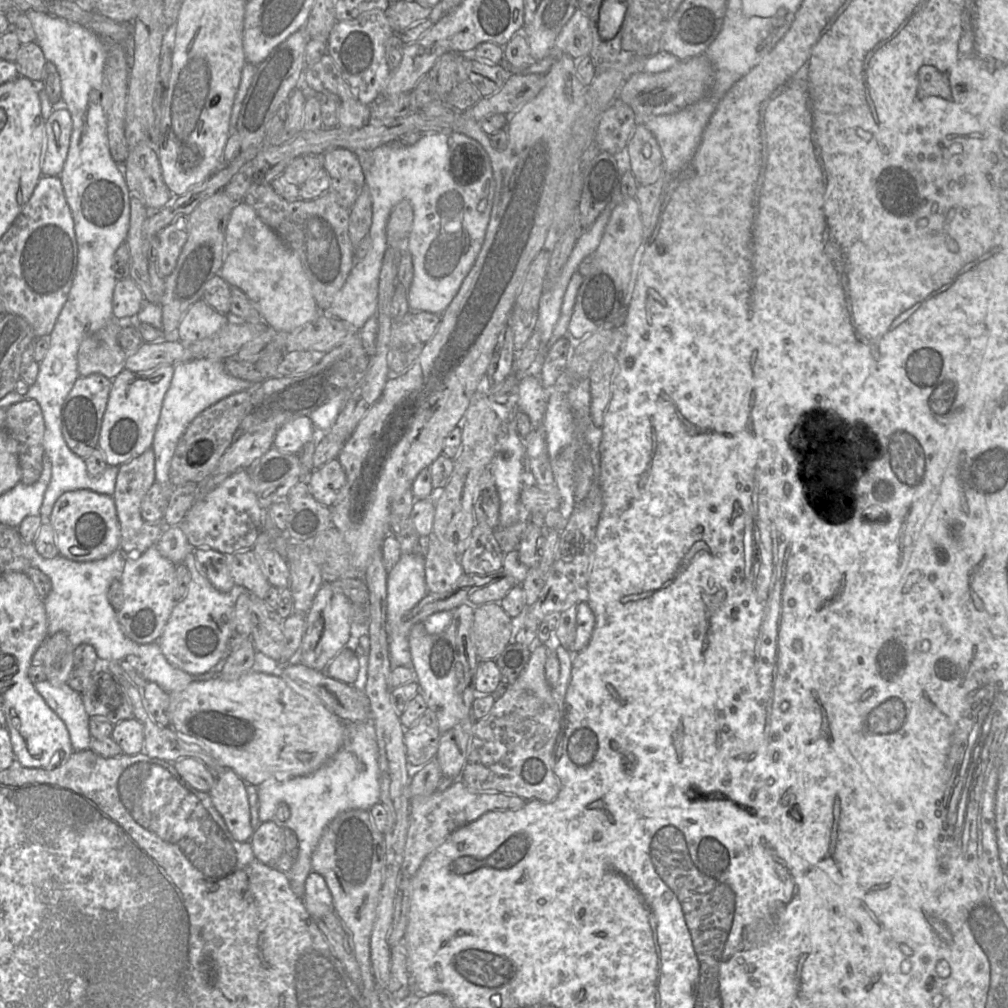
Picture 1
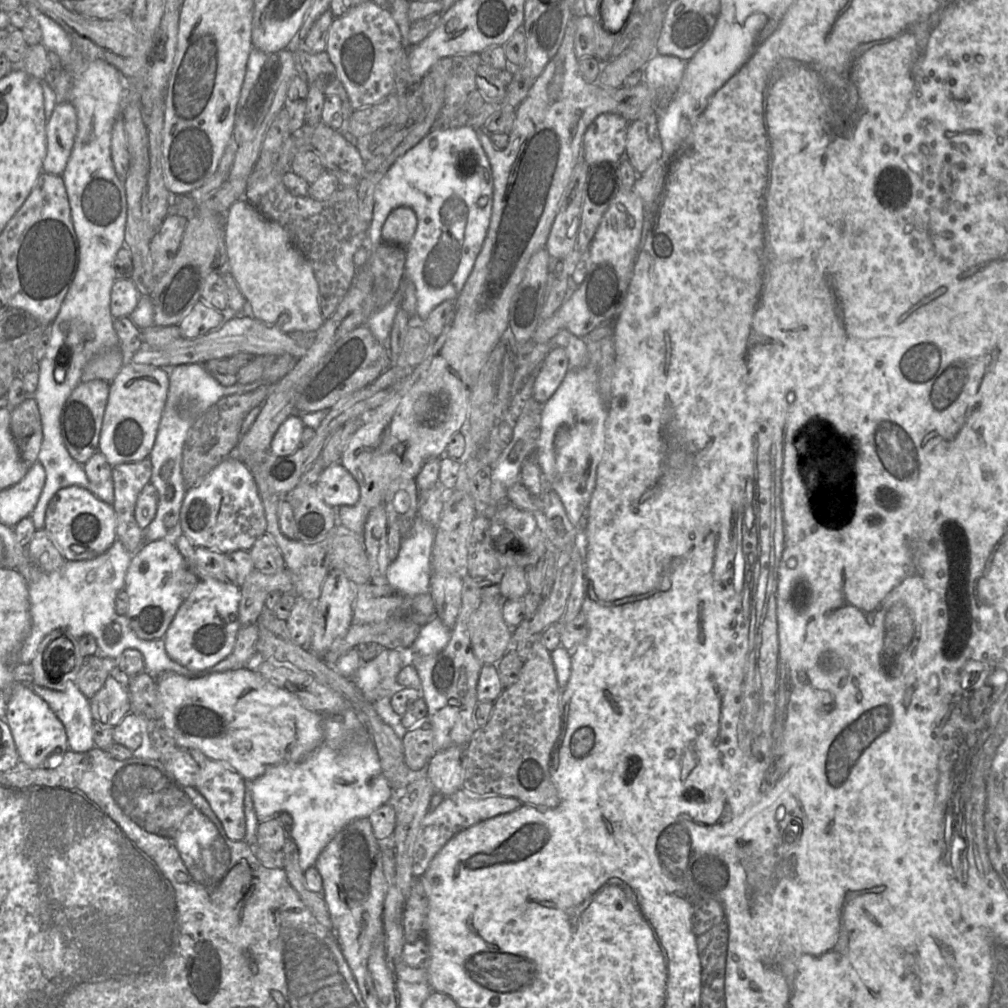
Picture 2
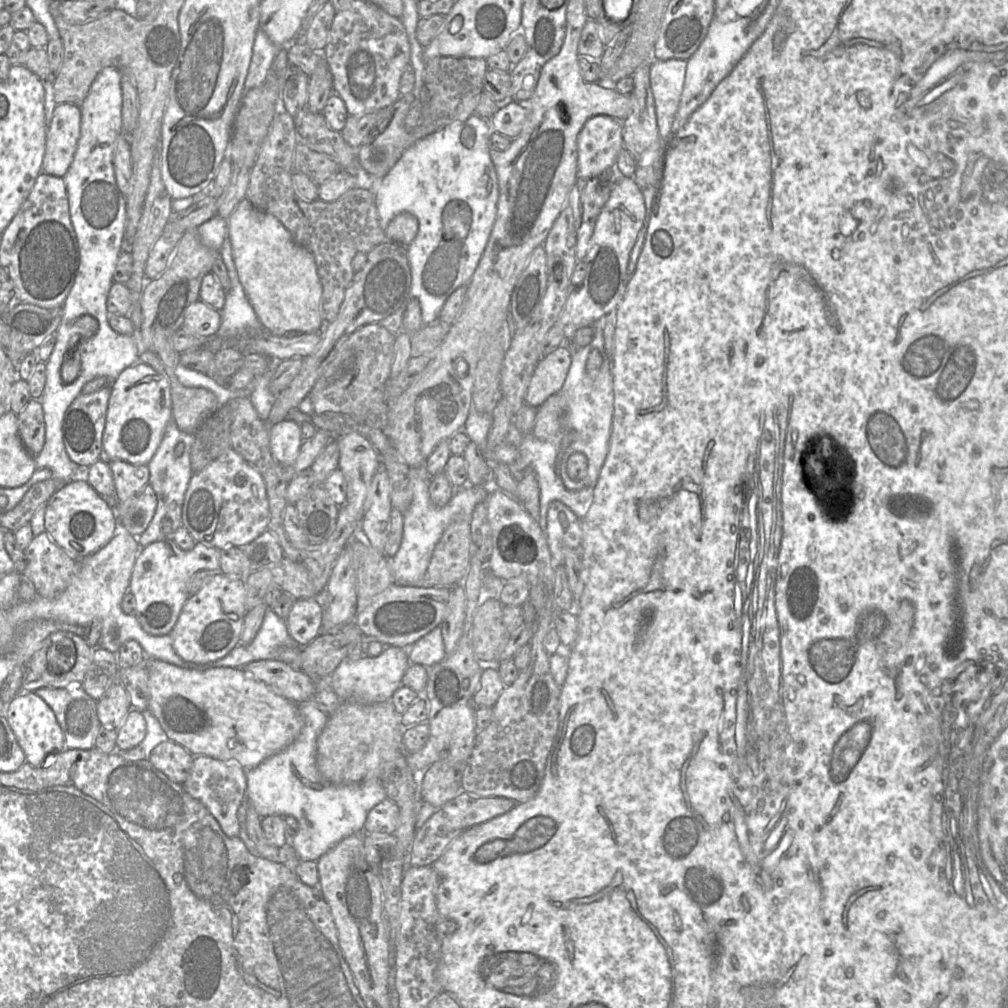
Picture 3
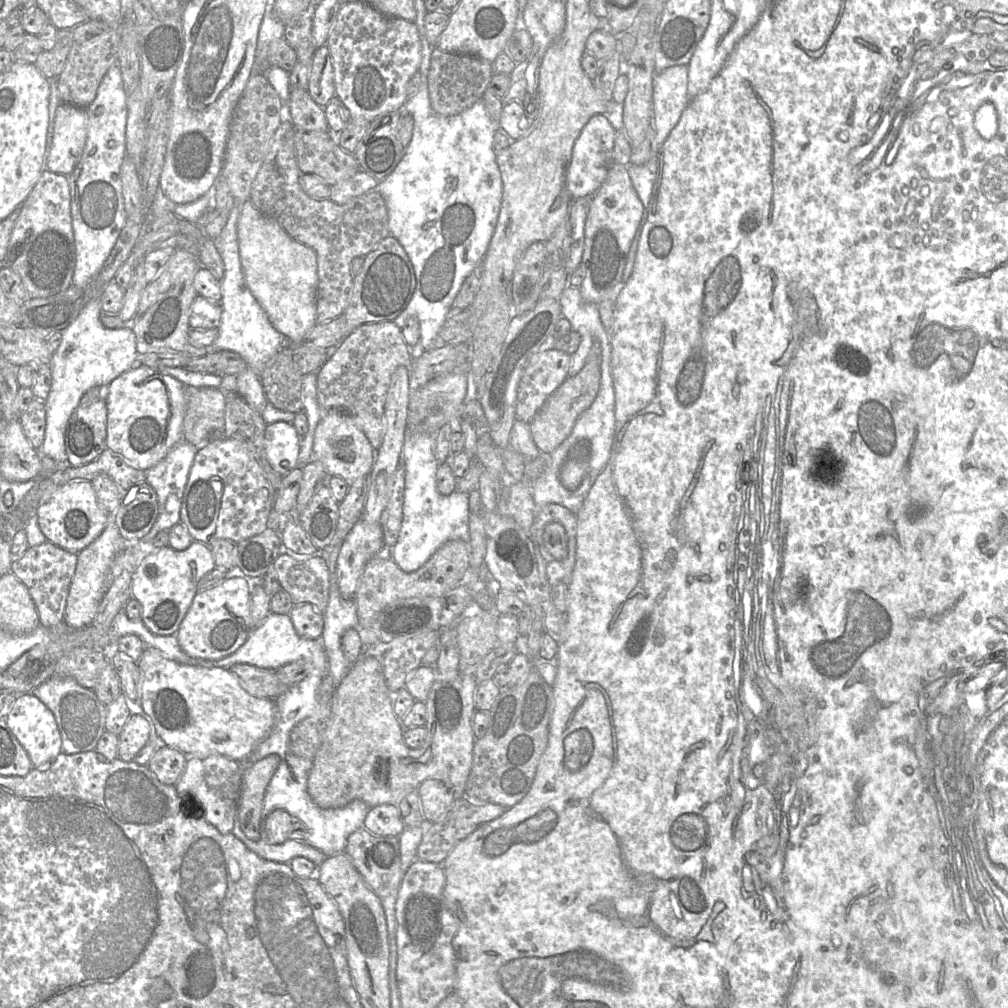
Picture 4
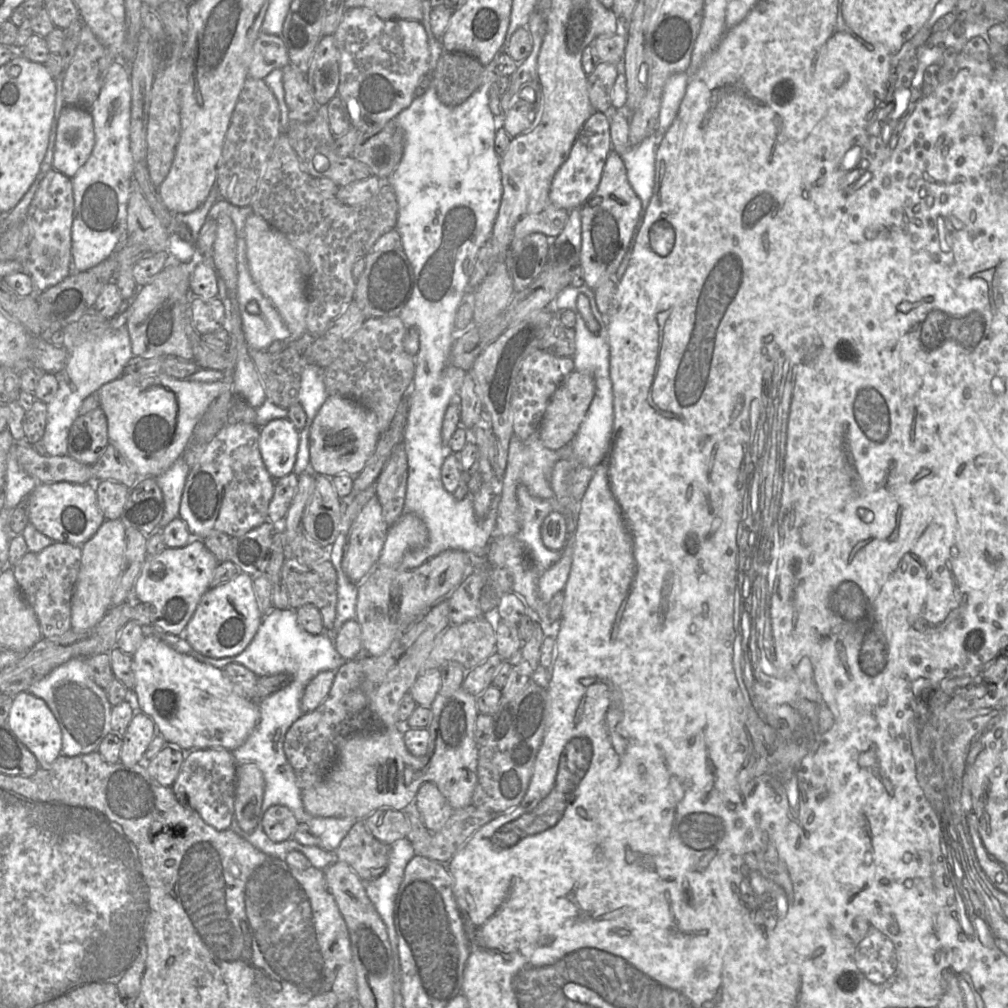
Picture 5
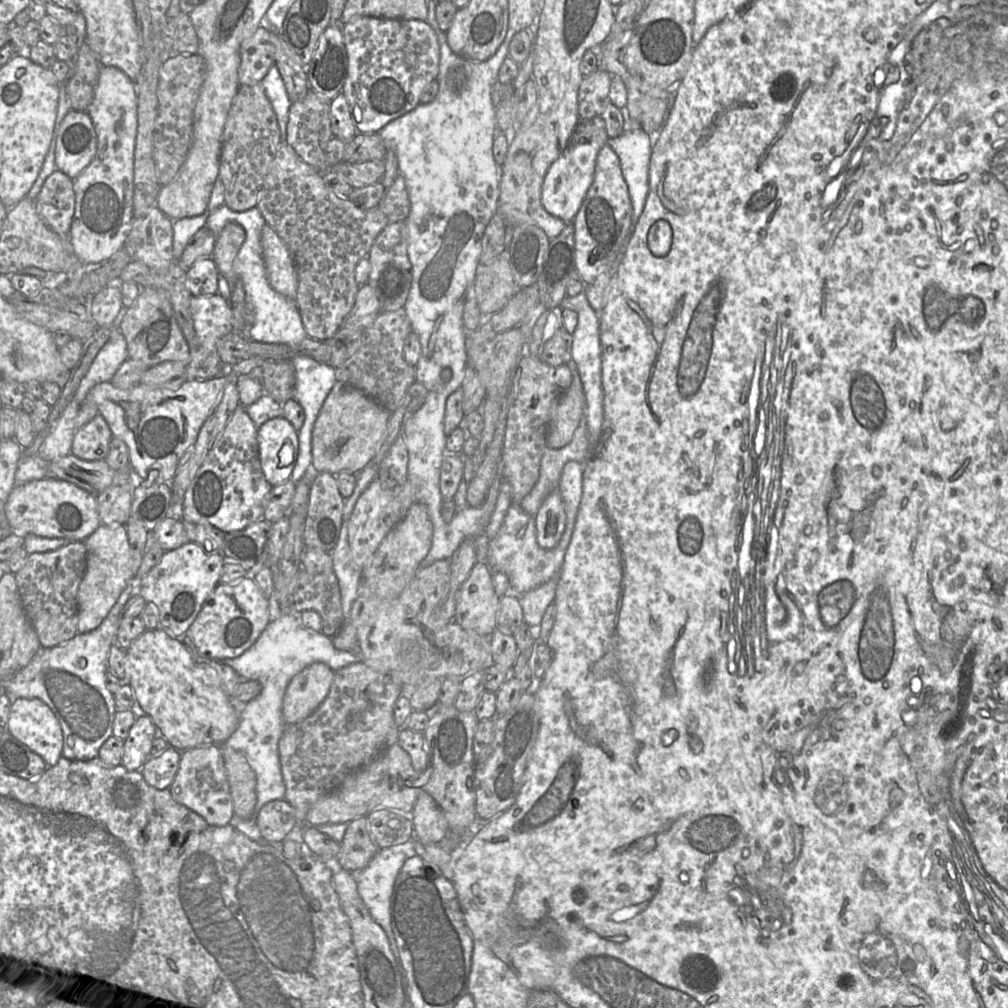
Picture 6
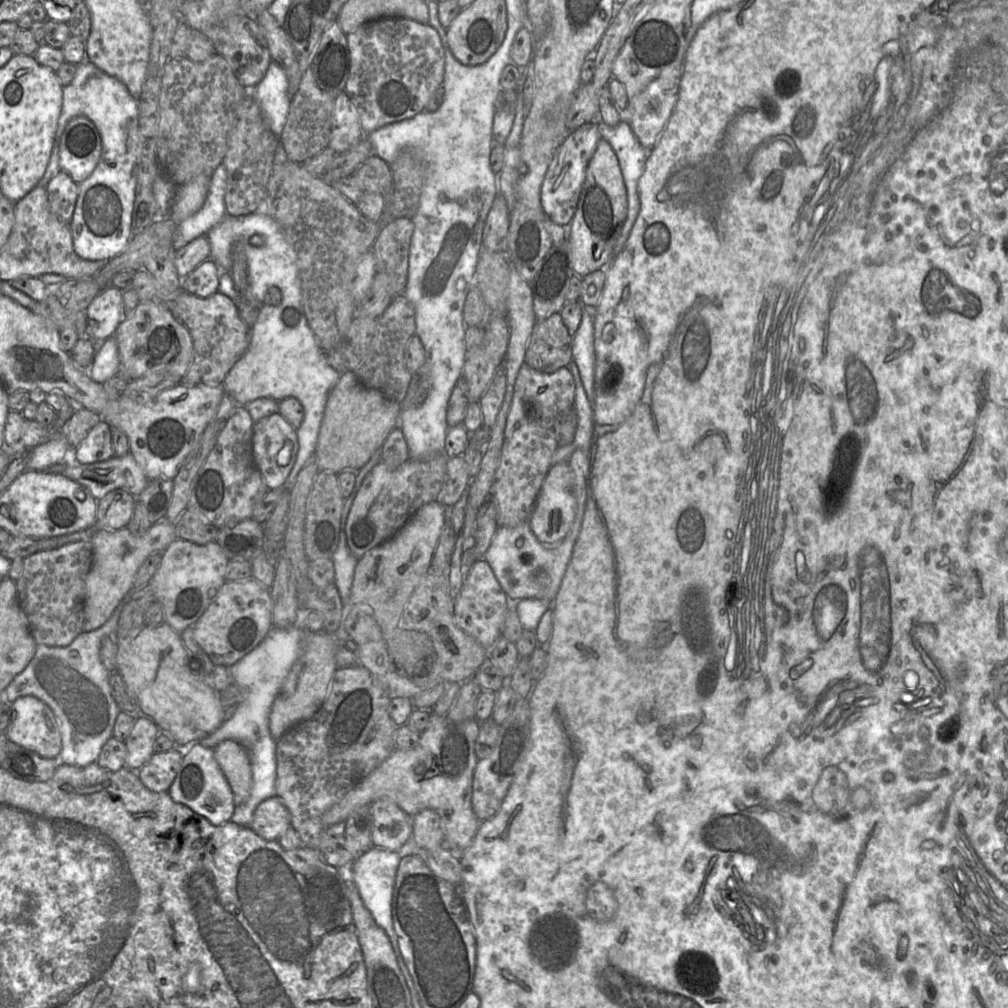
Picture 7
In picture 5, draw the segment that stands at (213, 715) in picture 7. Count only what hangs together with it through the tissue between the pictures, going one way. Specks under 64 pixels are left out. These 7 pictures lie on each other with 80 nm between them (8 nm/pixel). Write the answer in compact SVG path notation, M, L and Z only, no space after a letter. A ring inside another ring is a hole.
M154 635L144 636L131 658L135 678L133 694L137 698L140 710L153 720L157 727L157 735L165 739L166 745L182 751L223 748L232 752L246 741L256 727L259 721L258 701L243 698L235 693L222 669L179 653Z

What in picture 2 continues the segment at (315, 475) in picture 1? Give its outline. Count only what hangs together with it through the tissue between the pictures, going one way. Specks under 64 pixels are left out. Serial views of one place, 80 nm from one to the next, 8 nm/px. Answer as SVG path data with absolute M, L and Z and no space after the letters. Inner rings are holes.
M340 462L325 467L314 486L324 502L336 509L353 505L359 499L357 481Z

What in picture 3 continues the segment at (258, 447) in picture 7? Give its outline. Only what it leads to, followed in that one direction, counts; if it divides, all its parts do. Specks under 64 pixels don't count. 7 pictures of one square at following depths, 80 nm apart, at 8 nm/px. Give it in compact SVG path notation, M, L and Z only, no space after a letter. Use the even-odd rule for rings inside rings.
M285 419L269 426L269 446L277 465L292 464L302 446L300 424Z

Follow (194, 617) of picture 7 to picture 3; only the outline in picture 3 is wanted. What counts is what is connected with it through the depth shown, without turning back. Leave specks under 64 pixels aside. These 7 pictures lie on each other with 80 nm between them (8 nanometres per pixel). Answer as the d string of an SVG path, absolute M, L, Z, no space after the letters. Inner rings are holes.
M172 539L155 541L141 549L133 566L129 592L135 598L135 616L145 632L167 635L172 631L189 598L189 578L201 570L219 571L218 549L196 542L191 550L183 551Z

